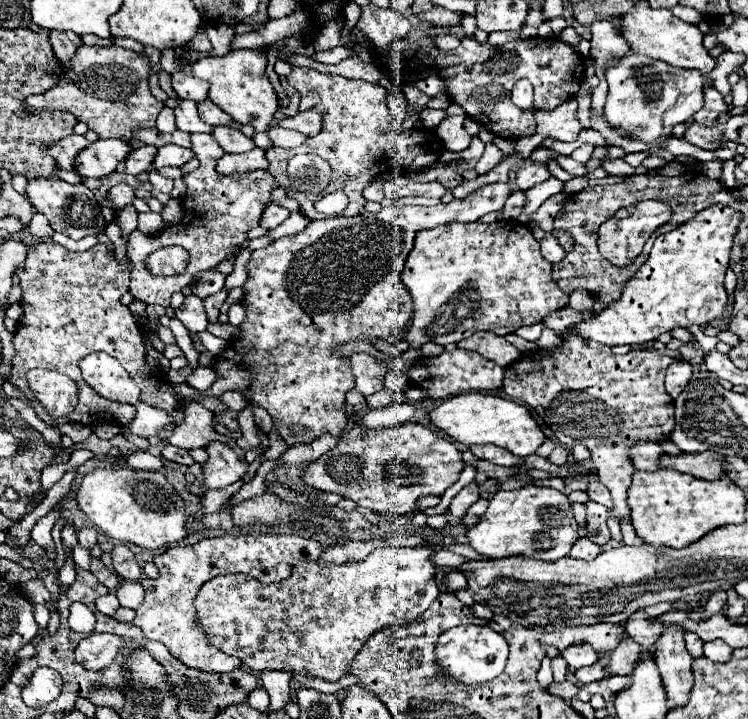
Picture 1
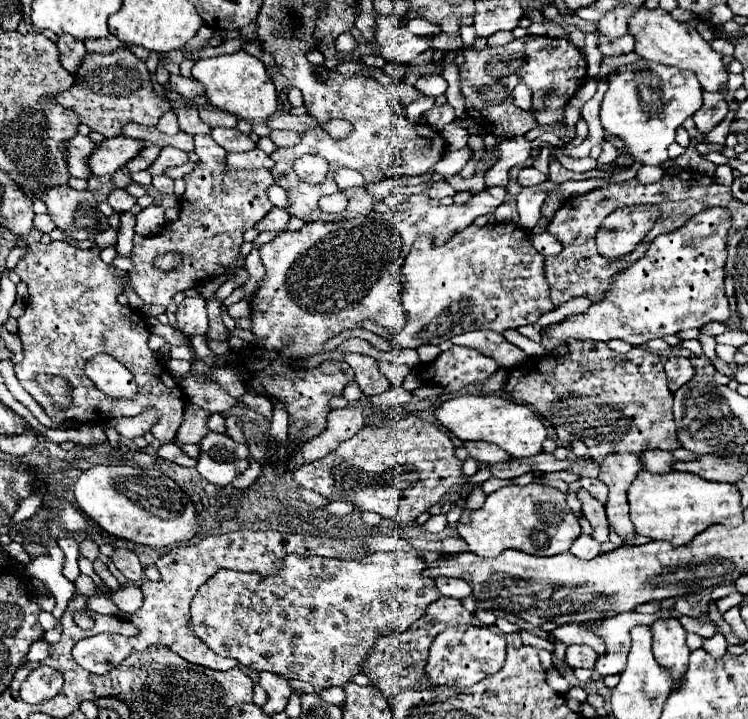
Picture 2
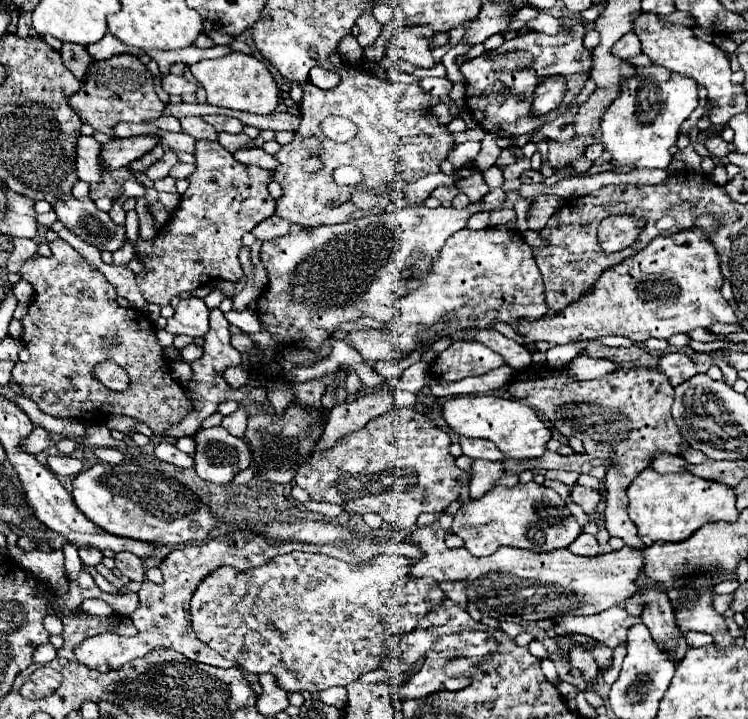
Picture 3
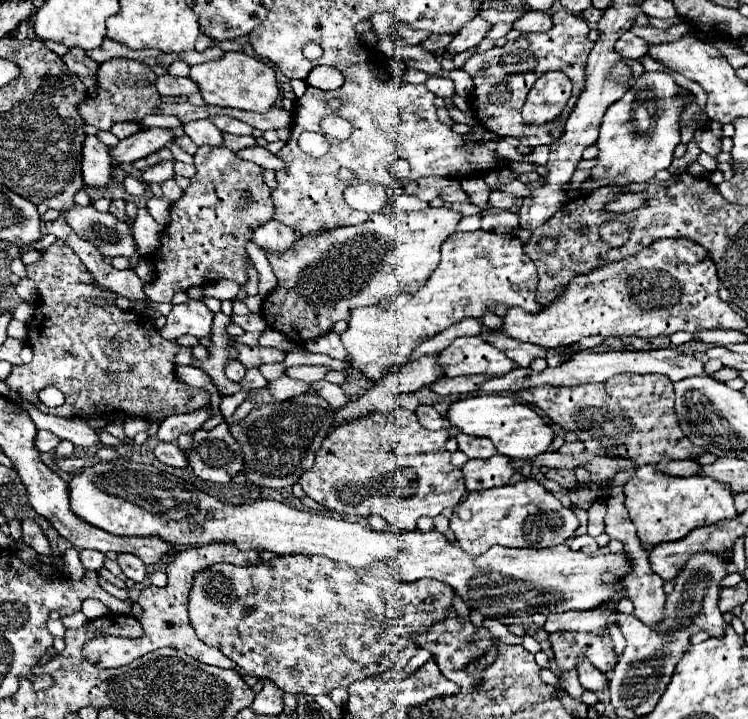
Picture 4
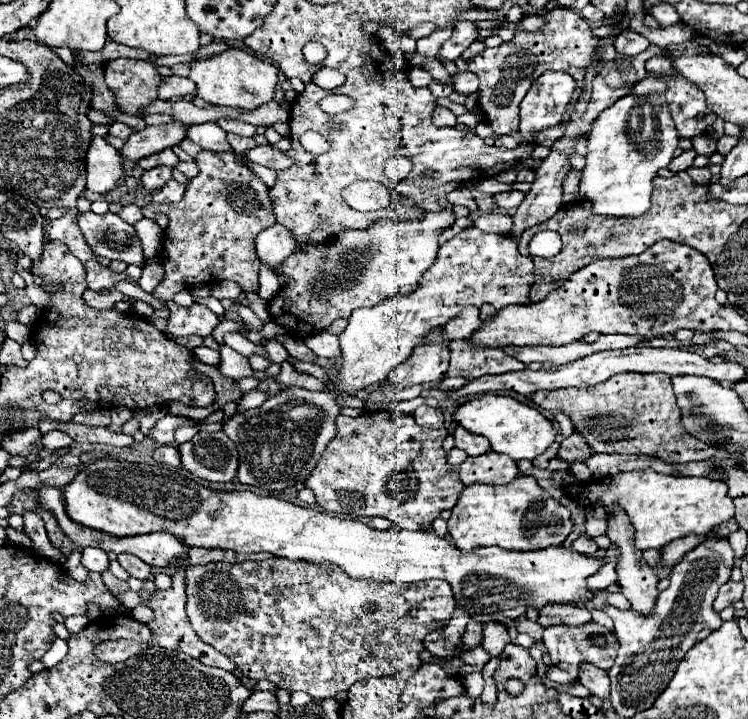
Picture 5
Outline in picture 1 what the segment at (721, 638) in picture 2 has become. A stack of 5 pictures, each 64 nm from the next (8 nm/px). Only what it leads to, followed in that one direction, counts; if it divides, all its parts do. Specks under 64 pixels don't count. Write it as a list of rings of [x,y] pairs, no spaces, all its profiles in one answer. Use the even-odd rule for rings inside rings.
[[[714,640],[713,642],[704,643],[704,656],[713,662],[724,662],[730,658],[732,648],[724,644],[724,640]]]

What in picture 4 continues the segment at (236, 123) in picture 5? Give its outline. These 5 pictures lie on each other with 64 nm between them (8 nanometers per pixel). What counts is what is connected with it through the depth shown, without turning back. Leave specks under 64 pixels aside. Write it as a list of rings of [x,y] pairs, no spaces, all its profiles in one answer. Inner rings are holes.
[[[210,116],[210,120],[222,130],[222,132],[230,132],[230,134],[238,134],[238,136],[252,136],[254,128],[236,120],[236,118],[228,118],[228,116]]]

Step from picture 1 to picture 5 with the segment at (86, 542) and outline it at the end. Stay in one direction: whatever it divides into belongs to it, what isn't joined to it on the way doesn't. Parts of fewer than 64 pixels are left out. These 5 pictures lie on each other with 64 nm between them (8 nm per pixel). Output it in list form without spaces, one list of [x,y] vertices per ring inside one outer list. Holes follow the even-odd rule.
[[[88,546],[82,550],[82,564],[90,570],[90,572],[104,572],[108,570],[108,554],[100,548],[94,548],[94,546]]]

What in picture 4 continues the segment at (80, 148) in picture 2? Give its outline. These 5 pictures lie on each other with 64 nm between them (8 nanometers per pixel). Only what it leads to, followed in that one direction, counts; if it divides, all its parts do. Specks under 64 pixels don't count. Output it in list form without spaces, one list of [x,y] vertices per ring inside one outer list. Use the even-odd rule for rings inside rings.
[[[86,136],[82,152],[82,178],[86,186],[106,188],[112,182],[114,158],[110,148],[104,146],[98,136]]]

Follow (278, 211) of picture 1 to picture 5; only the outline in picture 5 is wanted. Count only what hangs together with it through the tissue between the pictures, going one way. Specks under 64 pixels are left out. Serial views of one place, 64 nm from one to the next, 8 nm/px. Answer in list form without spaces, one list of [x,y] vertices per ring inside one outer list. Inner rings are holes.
[[[280,224],[266,228],[256,238],[256,252],[258,252],[260,262],[266,268],[270,268],[276,276],[278,276],[278,268],[294,252],[294,248],[296,248],[296,242],[292,240],[292,234]]]

